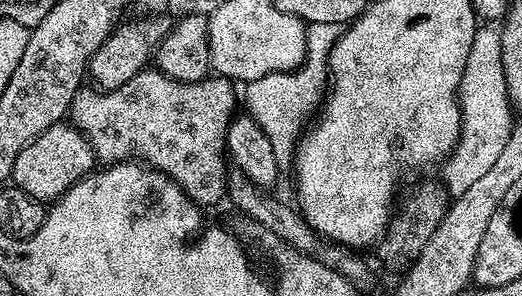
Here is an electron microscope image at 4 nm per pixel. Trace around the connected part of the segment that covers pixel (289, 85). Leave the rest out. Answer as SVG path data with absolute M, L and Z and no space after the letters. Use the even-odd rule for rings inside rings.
M333 23L308 24L305 59L296 69L288 73L270 73L261 79L246 82L247 105L251 108L248 109L249 115L261 127L261 131L269 135L280 170L292 168L295 151L304 132L303 124L312 120L328 92L331 48L338 41L340 32L340 26Z

